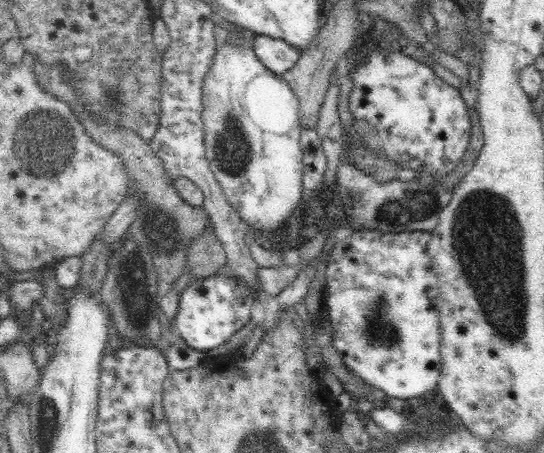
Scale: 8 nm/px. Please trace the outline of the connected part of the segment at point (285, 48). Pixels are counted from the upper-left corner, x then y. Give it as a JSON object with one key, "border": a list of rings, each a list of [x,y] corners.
{"border":[[[256,35],[252,47],[258,60],[277,75],[283,75],[290,70],[301,55],[295,46],[285,40],[266,35]]]}

